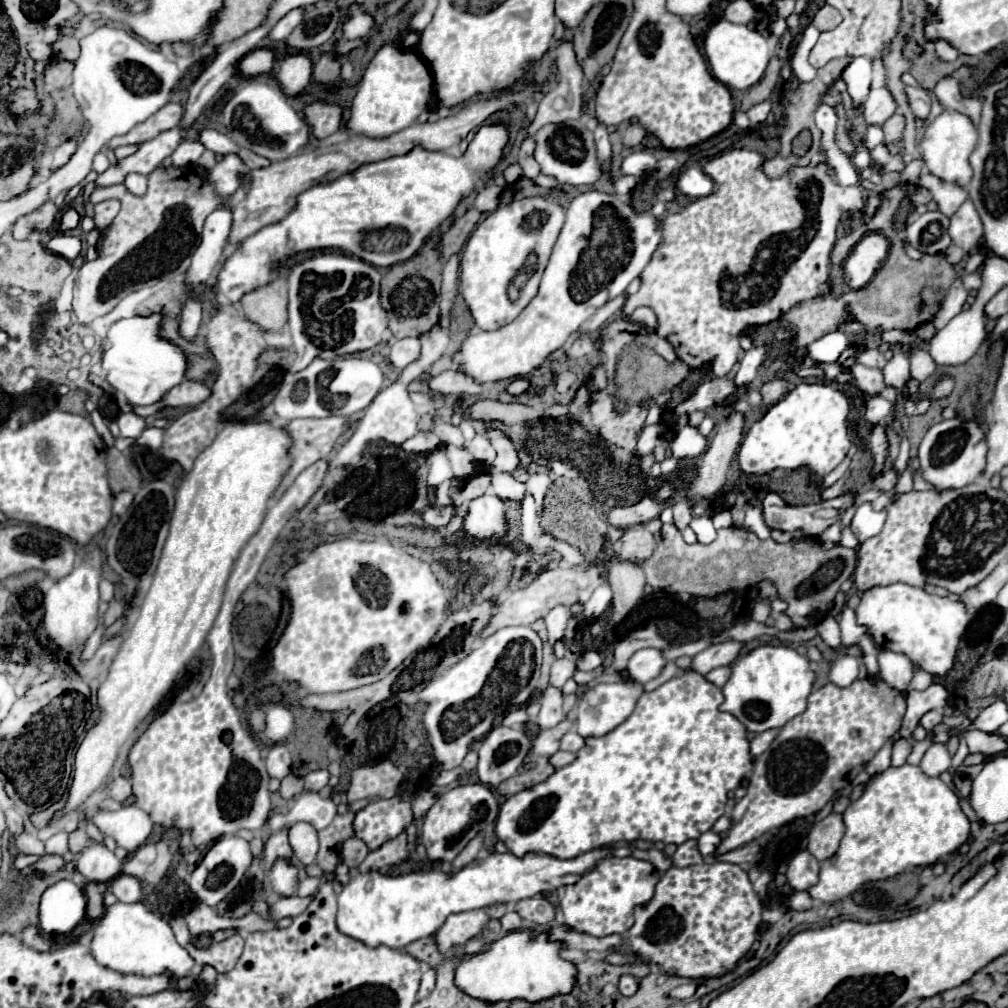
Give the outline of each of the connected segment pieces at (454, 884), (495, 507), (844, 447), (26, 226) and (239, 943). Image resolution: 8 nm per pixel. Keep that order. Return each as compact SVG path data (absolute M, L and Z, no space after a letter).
M592 850L572 860L556 860L554 856L524 856L516 858L510 852L492 852L476 864L468 864L458 872L410 872L406 876L392 876L384 870L360 872L338 894L338 930L368 946L404 948L414 940L434 934L450 914L476 910L492 904L516 904L540 892L556 890L574 884L584 872L592 870L596 862L612 850Z
M484 494L468 502L468 516L464 520L466 536L476 540L490 540L502 536L506 530L504 522L504 502L496 494Z
M800 384L782 402L772 406L744 436L738 452L740 470L746 474L768 474L774 468L808 468L816 476L832 472L848 454L852 438L848 434L848 398L826 384Z
M48 200L40 208L36 208L32 214L26 214L26 216L18 218L14 228L12 228L14 238L18 238L18 230L32 230L32 232L48 230L54 224L56 212L58 212L58 206L52 200Z
M234 934L224 942L212 944L206 950L190 948L190 954L196 960L196 968L208 964L208 966L214 966L218 972L230 972L238 962L242 948L244 948L244 938L240 934Z

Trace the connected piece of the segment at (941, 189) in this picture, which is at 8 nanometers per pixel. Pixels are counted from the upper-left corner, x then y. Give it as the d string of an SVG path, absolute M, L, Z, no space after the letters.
M924 174L920 178L920 182L926 190L930 190L934 202L938 204L938 210L946 216L952 216L956 212L956 208L968 198L968 192L960 184L944 182L934 174Z

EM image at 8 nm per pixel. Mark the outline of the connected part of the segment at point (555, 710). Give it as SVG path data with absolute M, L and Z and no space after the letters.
M548 684L548 686L544 688L544 692L542 692L542 698L540 698L538 726L540 726L542 730L556 726L556 724L564 718L562 702L564 702L562 688L556 688L554 684Z

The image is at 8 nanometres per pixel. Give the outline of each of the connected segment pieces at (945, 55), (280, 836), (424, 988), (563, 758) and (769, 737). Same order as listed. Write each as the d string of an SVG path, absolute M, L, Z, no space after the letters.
M936 42L936 56L938 56L942 62L954 62L954 60L958 58L958 52L956 52L950 44Z
M282 828L274 834L270 834L270 838L266 840L264 852L262 852L266 868L270 868L274 864L274 860L280 856L292 856L292 848L288 844L288 828Z
M426 968L426 972L422 974L422 982L420 982L420 990L418 990L418 1000L426 998L432 992L434 980L436 980L436 974L430 968Z
M564 750L556 752L556 754L550 758L550 762L552 762L556 768L568 766L568 764L572 764L574 760L576 760L576 754L574 754L574 752L564 752Z
M762 732L760 736L754 736L752 742L750 742L750 754L754 758L760 756L770 746L770 742L774 740L774 736L776 736L776 732Z

